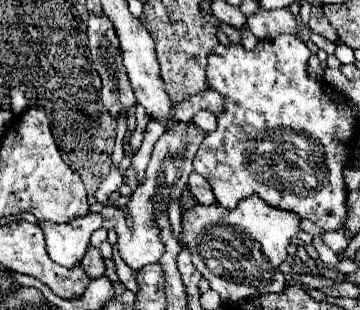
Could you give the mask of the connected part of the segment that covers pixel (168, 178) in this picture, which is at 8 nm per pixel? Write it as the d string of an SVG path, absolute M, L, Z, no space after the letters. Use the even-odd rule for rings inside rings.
M181 123L177 131L165 131L153 147L151 161L145 169L145 179L133 191L127 205L105 205L105 229L113 229L119 239L119 255L121 259L135 271L149 263L157 263L165 247L161 245L161 233L157 233L157 225L153 225L153 217L161 209L167 209L171 203L181 199L181 191L187 185L187 177L193 173L193 157L197 153L199 143L203 141L205 131L201 131L193 123ZM131 221L131 225L127 223Z

